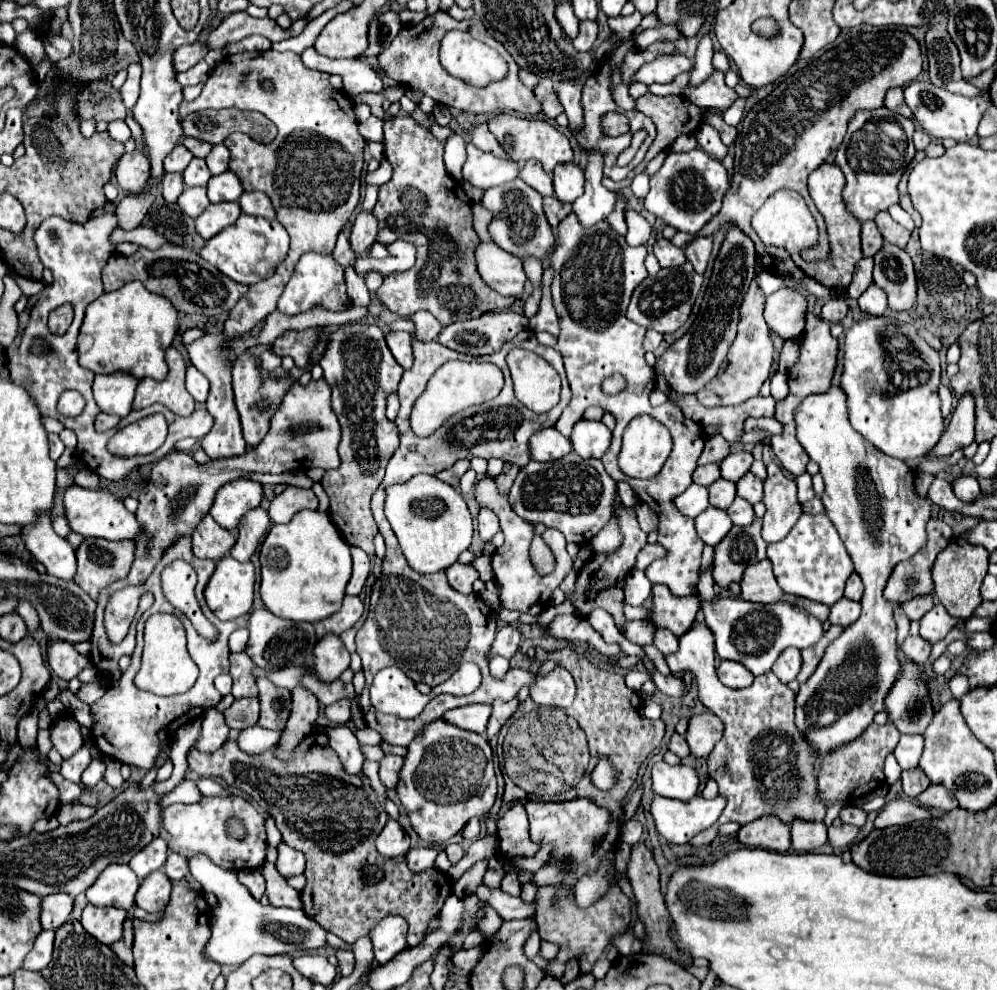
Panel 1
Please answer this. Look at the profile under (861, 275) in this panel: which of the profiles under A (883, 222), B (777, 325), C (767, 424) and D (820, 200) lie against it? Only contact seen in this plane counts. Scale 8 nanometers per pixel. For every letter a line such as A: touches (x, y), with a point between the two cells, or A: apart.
A: apart
B: apart
C: apart
D: touches (852, 274)

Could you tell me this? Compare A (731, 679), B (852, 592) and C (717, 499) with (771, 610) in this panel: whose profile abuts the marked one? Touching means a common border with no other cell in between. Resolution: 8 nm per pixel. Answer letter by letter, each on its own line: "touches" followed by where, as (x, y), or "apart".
A: touches (741, 665)
B: apart
C: apart

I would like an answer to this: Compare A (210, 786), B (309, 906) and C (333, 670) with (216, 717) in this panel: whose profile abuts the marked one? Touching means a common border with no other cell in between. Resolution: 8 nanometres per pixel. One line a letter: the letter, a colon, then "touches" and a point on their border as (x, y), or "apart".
A: apart
B: touches (209, 752)
C: apart

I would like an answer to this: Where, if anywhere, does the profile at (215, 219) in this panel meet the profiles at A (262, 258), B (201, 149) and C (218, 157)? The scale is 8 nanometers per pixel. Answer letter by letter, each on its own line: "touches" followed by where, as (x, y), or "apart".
A: touches (223, 228)
B: apart
C: apart

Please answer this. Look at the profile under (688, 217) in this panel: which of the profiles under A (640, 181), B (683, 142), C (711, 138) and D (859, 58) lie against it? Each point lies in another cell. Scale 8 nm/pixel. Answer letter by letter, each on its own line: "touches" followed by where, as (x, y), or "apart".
A: touches (648, 187)
B: touches (682, 151)
C: touches (708, 153)
D: touches (712, 217)

